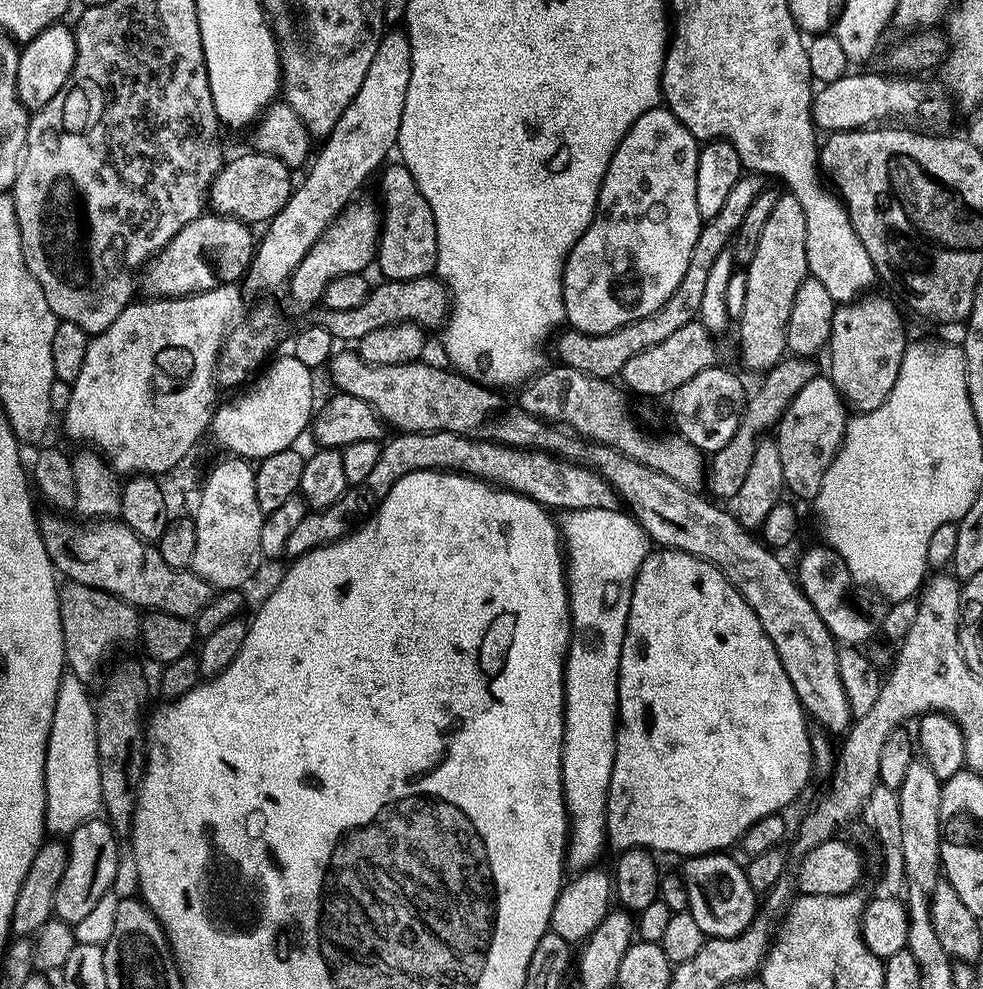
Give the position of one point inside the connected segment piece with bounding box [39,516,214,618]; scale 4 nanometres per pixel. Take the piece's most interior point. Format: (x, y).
(111, 556)

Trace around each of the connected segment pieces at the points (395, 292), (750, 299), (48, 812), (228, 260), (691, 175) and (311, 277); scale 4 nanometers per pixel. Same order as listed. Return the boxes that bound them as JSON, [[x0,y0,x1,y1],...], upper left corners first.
[[327,275,450,342],[738,194,809,374],[44,674,102,829],[167,214,254,296],[564,106,702,336],[292,203,382,300]]

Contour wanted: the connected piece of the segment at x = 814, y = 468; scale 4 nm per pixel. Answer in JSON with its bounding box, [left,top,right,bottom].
[774,374,846,498]

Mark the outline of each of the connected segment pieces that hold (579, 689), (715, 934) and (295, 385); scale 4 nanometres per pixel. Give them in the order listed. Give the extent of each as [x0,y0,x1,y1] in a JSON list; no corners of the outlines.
[[558,506,650,870],[682,850,758,940],[210,354,314,462]]

